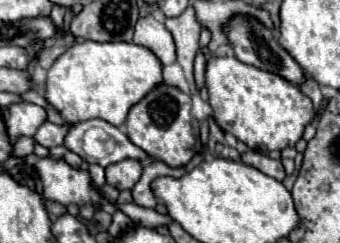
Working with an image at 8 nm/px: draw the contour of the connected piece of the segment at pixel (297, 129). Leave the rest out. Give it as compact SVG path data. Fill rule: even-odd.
M209 56L205 84L209 104L221 130L231 132L237 140L255 150L261 148L263 152L271 152L295 146L301 140L305 126L315 116L313 102L299 90L299 86L289 84L289 80L273 72L243 64L235 56Z

